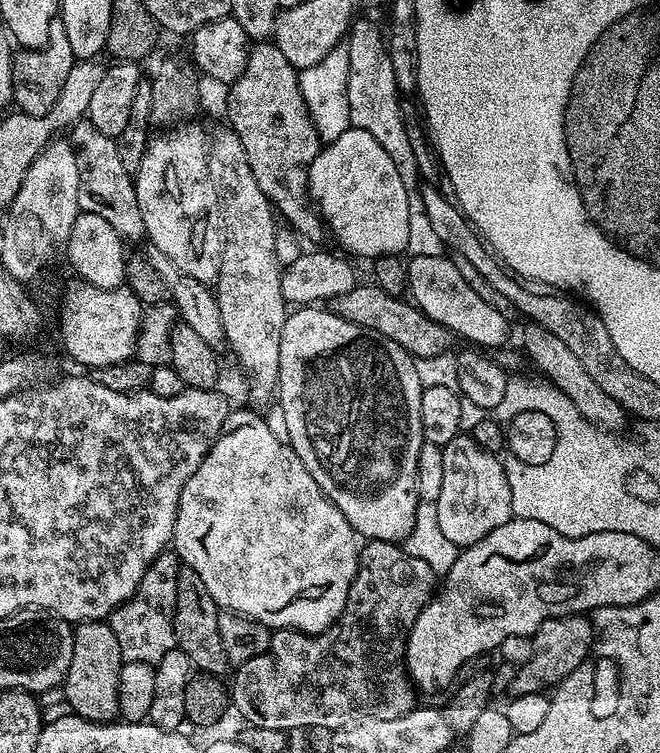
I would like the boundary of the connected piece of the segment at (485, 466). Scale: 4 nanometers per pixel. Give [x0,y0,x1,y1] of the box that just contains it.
[434,434,513,546]

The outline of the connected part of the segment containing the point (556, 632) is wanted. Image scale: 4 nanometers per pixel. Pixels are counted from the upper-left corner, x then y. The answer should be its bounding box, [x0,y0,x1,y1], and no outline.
[511,615,594,697]

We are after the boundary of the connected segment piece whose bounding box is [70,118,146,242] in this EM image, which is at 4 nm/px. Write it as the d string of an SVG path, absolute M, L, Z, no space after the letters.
M86 118L72 125L70 139L80 171L81 192L78 194L78 202L81 212L102 214L102 218L106 218L106 222L110 222L110 226L118 230L118 234L125 242L143 241L146 233L142 214L138 210L136 182L133 173L128 172L126 166L122 166L122 158L118 154L115 139L102 134L102 130L96 130Z

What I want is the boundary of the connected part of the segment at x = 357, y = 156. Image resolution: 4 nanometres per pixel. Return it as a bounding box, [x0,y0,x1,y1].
[308,128,409,256]

